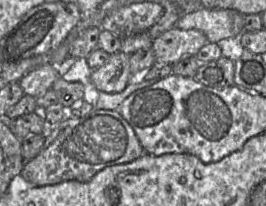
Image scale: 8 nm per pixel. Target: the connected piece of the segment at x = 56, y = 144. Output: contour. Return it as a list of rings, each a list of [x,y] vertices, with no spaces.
[[[93,109],[84,116],[56,124],[45,137],[40,153],[25,161],[20,173],[25,180],[37,186],[63,181],[87,182],[102,169],[132,162],[145,153],[133,128],[116,110]]]

